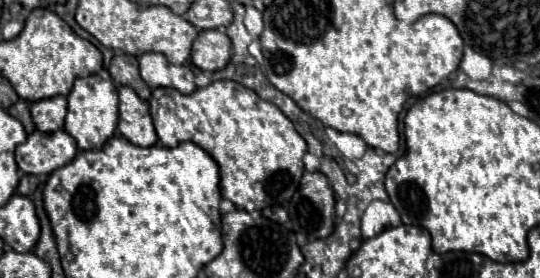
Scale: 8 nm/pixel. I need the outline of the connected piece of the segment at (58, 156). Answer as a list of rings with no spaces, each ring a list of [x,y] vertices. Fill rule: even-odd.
[[[36,130],[16,148],[16,164],[26,174],[48,176],[56,168],[70,162],[76,154],[78,146],[66,130],[58,130],[54,134]]]

